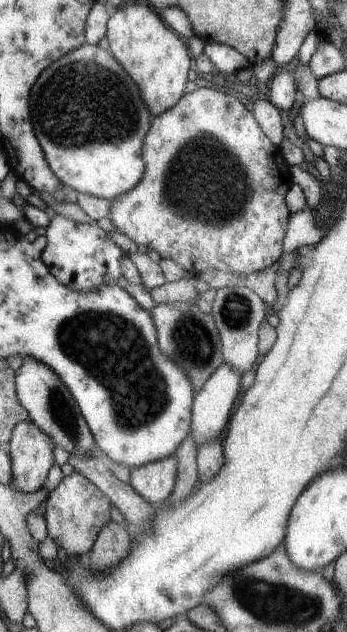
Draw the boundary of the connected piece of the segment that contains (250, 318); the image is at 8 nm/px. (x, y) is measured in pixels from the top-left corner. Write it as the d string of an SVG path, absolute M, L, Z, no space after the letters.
M225 286L215 290L215 296L210 303L209 314L214 320L224 363L231 365L240 373L254 367L258 352L258 330L269 309L256 293L242 286Z

